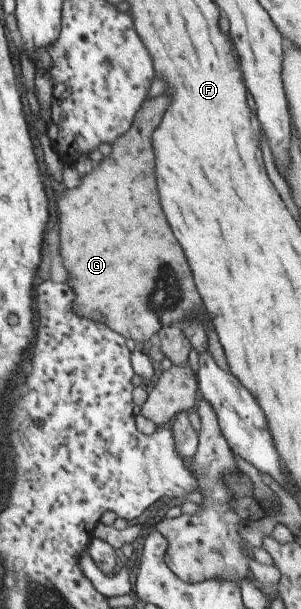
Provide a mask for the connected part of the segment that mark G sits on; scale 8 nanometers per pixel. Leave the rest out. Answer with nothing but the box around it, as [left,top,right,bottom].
[58,94,200,341]

